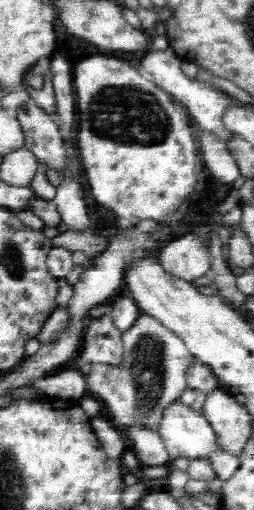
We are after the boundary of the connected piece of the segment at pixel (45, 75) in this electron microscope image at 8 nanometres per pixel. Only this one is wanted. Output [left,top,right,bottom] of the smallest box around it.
[21,63,54,115]

